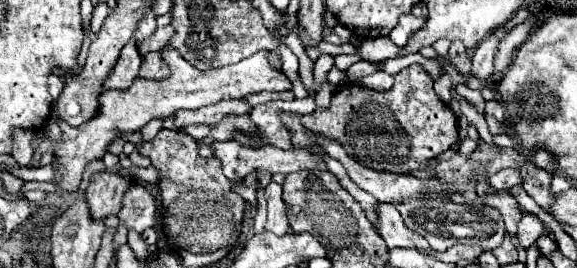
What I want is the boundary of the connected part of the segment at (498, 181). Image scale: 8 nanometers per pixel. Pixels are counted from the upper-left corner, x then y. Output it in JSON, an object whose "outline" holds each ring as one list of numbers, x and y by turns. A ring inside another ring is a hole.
{"outline":[[509,169,509,171,499,171,495,175,491,175,489,179,489,185,499,191,499,189,511,189,513,185,519,185,521,183,521,175,517,175,517,171]]}

